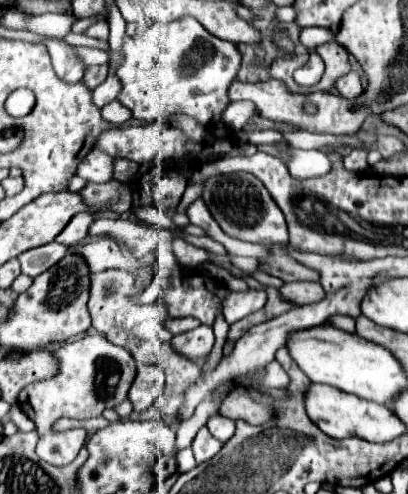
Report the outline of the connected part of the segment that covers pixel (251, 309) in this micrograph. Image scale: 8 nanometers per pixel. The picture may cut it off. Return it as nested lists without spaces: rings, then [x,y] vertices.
[[[246,289],[246,291],[230,291],[228,297],[224,297],[222,313],[228,321],[228,325],[248,317],[250,313],[256,313],[266,303],[266,291],[264,289]]]

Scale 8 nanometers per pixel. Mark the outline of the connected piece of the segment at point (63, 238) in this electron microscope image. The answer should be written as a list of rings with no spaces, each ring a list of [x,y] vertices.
[[[80,213],[80,215],[76,215],[76,217],[66,225],[66,229],[56,237],[56,241],[62,243],[62,245],[66,245],[66,247],[72,247],[72,245],[84,241],[84,239],[88,237],[88,229],[90,229],[92,221],[94,221],[94,217],[92,217],[90,213]]]

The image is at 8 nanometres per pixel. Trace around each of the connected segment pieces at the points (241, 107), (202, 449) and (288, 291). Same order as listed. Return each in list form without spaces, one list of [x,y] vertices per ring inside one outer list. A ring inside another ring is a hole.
[[[234,101],[222,113],[222,121],[228,123],[234,131],[248,127],[254,117],[260,117],[260,113],[256,113],[256,105],[252,105],[252,101]]]
[[[202,427],[196,433],[194,441],[192,441],[192,451],[194,451],[196,463],[202,463],[206,459],[212,459],[220,451],[220,447],[222,447],[222,443],[216,441],[216,437],[212,437],[206,427]]]
[[[292,281],[280,287],[280,297],[292,305],[306,305],[320,301],[324,297],[324,289],[316,281]]]

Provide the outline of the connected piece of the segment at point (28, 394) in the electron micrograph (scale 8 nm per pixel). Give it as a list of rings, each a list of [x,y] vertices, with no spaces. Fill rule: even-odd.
[[[86,335],[82,339],[54,347],[52,355],[58,361],[56,375],[26,385],[20,391],[18,405],[34,421],[36,433],[40,435],[42,449],[46,449],[46,451],[40,451],[40,445],[38,445],[36,449],[38,457],[54,465],[68,465],[76,457],[80,447],[76,445],[74,449],[68,449],[68,447],[62,449],[60,445],[68,445],[68,441],[60,443],[60,435],[52,429],[54,423],[62,417],[70,417],[70,419],[98,417],[106,407],[116,407],[120,401],[128,397],[128,389],[136,375],[136,365],[130,351],[110,343],[102,335]]]

